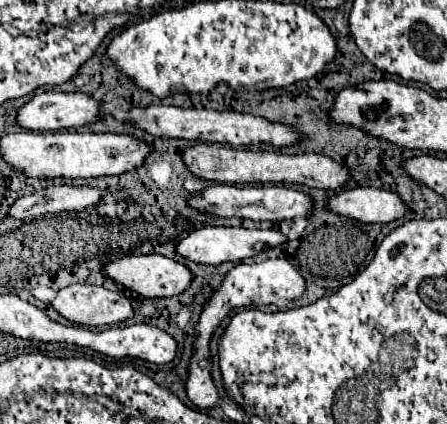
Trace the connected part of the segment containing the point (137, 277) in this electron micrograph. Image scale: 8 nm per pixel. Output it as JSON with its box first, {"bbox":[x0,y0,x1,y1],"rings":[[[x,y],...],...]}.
{"bbox":[102,255,192,297],"rings":[[[124,255],[120,259],[104,263],[102,275],[138,293],[140,297],[172,297],[182,293],[192,281],[192,273],[188,271],[188,267],[162,255]]]}

